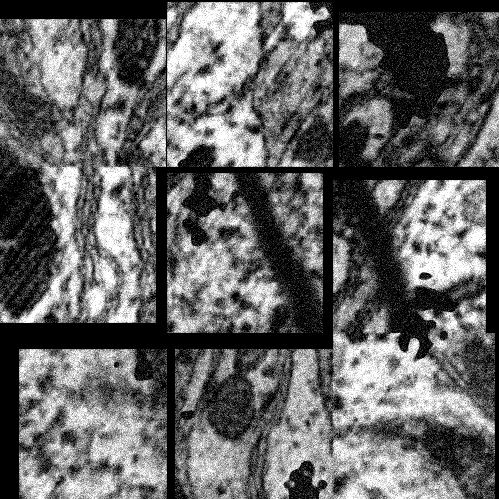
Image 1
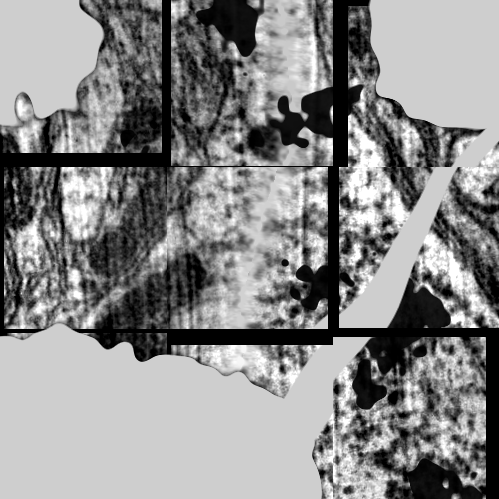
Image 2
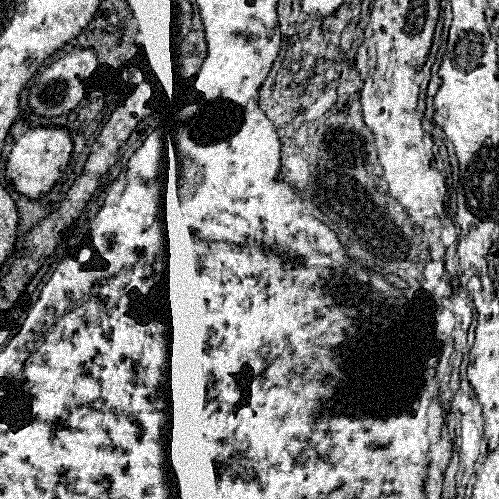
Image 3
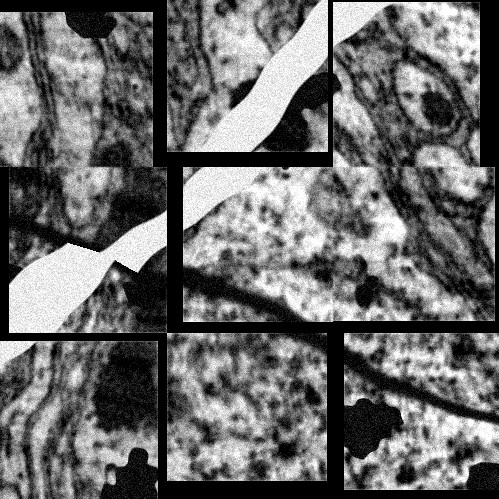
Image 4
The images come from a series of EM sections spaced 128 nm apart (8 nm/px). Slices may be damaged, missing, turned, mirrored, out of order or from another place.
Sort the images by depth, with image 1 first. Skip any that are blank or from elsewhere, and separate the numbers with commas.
1, 2, 3, 4

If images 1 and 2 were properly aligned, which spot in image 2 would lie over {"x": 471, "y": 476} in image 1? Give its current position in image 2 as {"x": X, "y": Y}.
{"x": 168, "y": 309}

